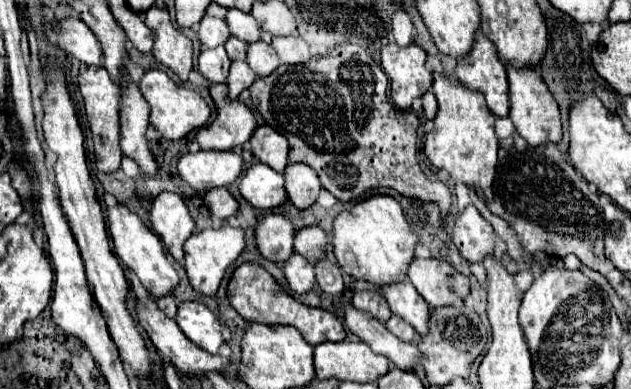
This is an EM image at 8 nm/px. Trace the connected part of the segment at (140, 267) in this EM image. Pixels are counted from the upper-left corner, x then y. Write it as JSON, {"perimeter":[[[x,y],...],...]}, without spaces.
{"perimeter":[[[123,205],[109,207],[107,213],[109,213],[109,233],[111,233],[111,239],[113,239],[115,255],[129,269],[135,271],[135,275],[139,277],[139,281],[143,283],[143,287],[147,289],[149,295],[153,295],[157,299],[165,297],[165,295],[171,295],[171,291],[175,291],[175,287],[179,285],[179,275],[177,275],[175,267],[169,263],[161,239],[151,229],[147,229],[135,213],[131,213]]]}

